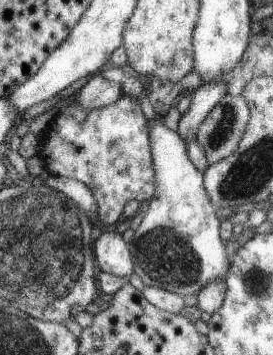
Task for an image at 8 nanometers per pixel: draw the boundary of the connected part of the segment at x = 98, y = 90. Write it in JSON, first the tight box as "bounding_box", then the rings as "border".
{"bounding_box":[74,75,122,109],"border":[[[93,75],[76,91],[74,102],[83,109],[97,109],[113,103],[121,95],[122,91],[118,83],[107,81],[99,75]]]}

